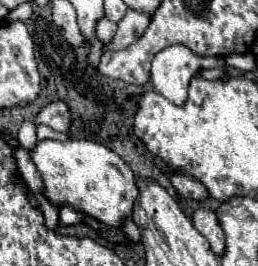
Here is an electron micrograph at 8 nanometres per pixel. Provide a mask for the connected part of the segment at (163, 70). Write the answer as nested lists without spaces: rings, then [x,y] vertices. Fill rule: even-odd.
[[[169,45],[153,57],[151,83],[157,93],[175,105],[187,101],[187,89],[199,69],[221,67],[223,57],[199,57],[185,45]]]

